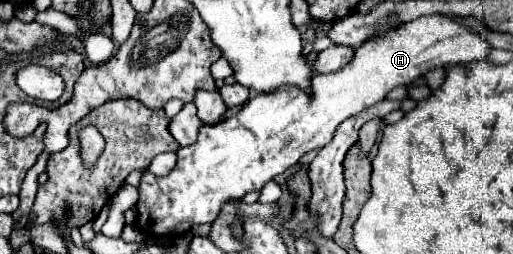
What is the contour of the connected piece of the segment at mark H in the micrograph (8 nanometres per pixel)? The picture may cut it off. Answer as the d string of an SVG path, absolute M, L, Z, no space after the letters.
M422 16L412 22L402 24L400 28L384 34L384 38L374 38L372 42L364 42L356 48L356 54L348 66L332 74L314 74L312 76L312 90L314 98L308 98L306 92L294 86L284 86L284 90L276 90L272 94L258 94L256 98L248 100L246 106L236 114L224 120L222 124L214 126L200 126L198 140L192 146L178 150L178 164L168 176L154 176L144 172L138 184L138 218L136 226L150 236L170 238L184 234L192 224L210 224L216 220L220 208L228 200L238 200L248 192L262 190L262 186L272 180L274 176L282 174L290 166L298 162L306 152L314 148L322 148L332 140L332 134L340 122L358 114L360 110L380 102L394 86L412 84L414 78L424 76L428 70L436 66L448 64L466 64L474 60L484 60L484 56L492 50L492 46L476 32L466 28L464 24L456 22L452 16Z

